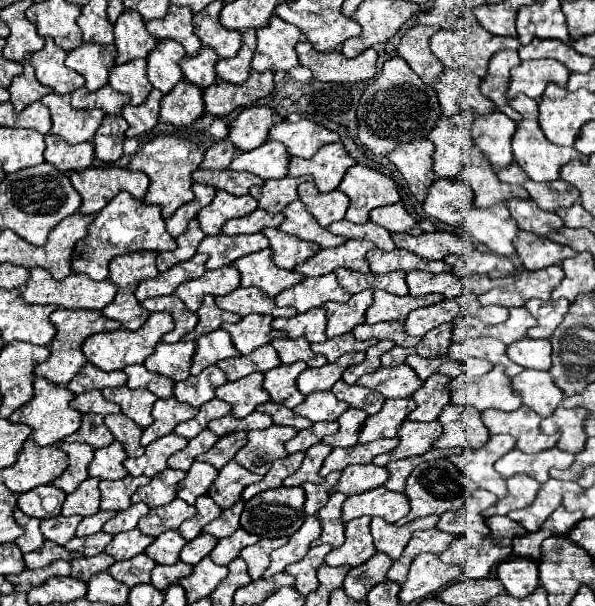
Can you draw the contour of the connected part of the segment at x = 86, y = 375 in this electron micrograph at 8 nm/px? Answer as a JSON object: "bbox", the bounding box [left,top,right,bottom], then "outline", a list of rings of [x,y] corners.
{"bbox":[67,362,127,394],"outline":[[[87,362],[77,374],[75,378],[67,384],[67,388],[73,394],[83,394],[87,390],[103,390],[103,388],[115,388],[115,386],[123,386],[127,382],[127,374],[123,370],[115,370],[115,372],[103,372],[97,366],[93,366],[91,362]]]}

